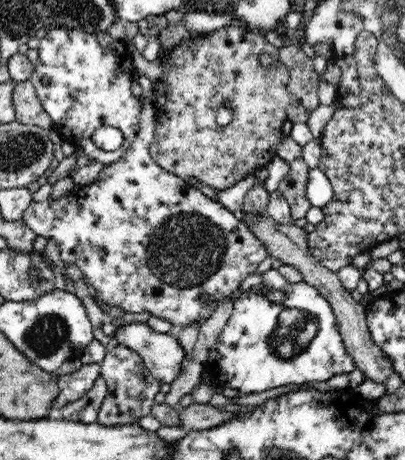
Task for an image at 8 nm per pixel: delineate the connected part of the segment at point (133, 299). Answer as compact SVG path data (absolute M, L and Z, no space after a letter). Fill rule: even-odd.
M146 98L141 99L142 113L140 116L141 130L138 132L137 140L133 146L122 154L120 160L116 160L114 164L104 167L96 177L92 184L74 185L72 192L68 196L64 196L57 200L50 196L42 202L32 202L31 206L24 212L21 218L28 228L32 229L38 236L51 238L58 249L61 260L66 263L74 263L84 273L84 280L87 284L90 297L92 300L100 299L108 305L120 307L124 312L150 312L151 316L157 316L164 320L168 319L173 324L175 329L183 326L188 326L192 323L202 324L214 312L214 303L219 303L224 300L229 300L230 295L239 287L239 284L249 275L256 272L256 268L262 260L267 256L266 245L248 228L244 220L238 219L224 209L224 206L218 202L213 202L208 196L205 196L202 191L183 178L166 172L149 153L151 140L154 140L156 131L156 114L151 100Z

